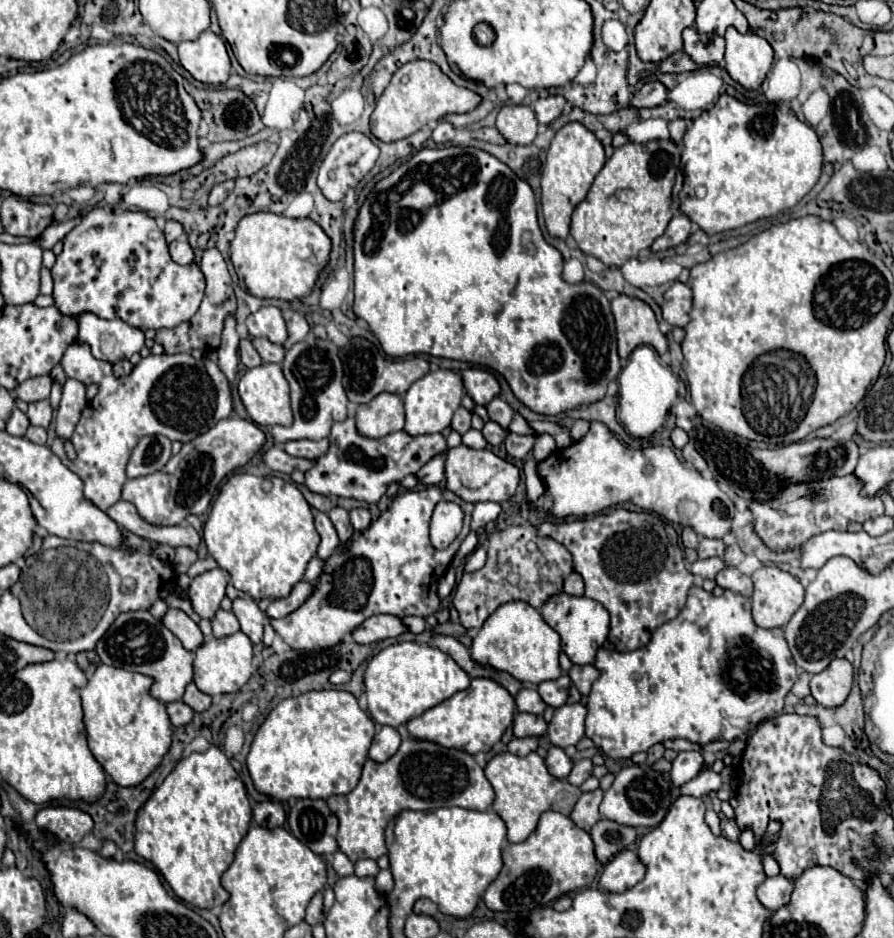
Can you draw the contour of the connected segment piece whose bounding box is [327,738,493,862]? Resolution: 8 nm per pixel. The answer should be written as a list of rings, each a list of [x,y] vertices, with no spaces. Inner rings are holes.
[[[409,738],[401,744],[395,756],[391,756],[387,762],[377,764],[373,760],[367,760],[363,766],[363,774],[359,784],[345,796],[331,796],[327,800],[331,812],[339,818],[339,832],[337,832],[337,842],[339,850],[349,856],[351,862],[357,862],[361,858],[371,858],[377,860],[379,856],[387,854],[383,830],[387,822],[397,816],[401,810],[435,810],[443,806],[461,806],[469,810],[487,810],[493,804],[493,788],[489,780],[483,774],[483,768],[473,760],[471,754],[461,752],[461,750],[449,750],[441,748],[439,744],[425,742],[425,740],[415,740]]]

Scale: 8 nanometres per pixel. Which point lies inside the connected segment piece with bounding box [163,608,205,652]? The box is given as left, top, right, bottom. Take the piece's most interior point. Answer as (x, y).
(177, 621)

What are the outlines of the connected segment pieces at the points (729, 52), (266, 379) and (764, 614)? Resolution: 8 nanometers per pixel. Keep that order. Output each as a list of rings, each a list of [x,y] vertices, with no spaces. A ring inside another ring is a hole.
[[[733,26],[727,28],[725,40],[725,70],[729,76],[749,90],[759,88],[773,62],[771,44],[755,32],[741,34]]]
[[[263,364],[257,368],[249,368],[239,380],[239,396],[247,408],[251,420],[259,426],[291,426],[291,402],[289,402],[289,384],[281,372],[279,364]]]
[[[763,566],[753,572],[753,620],[761,628],[783,628],[803,604],[805,588],[789,572],[777,566]]]

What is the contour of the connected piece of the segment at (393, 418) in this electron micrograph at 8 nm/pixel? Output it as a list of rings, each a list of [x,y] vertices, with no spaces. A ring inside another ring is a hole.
[[[379,394],[369,404],[361,404],[355,412],[357,430],[367,438],[383,438],[405,426],[405,404],[397,394]]]

